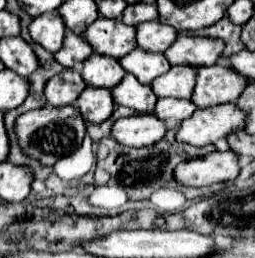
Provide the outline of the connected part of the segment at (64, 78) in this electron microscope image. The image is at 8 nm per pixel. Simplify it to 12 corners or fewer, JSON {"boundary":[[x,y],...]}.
{"boundary":[[74,69],[54,75],[46,87],[50,107],[72,105],[86,89]]}

